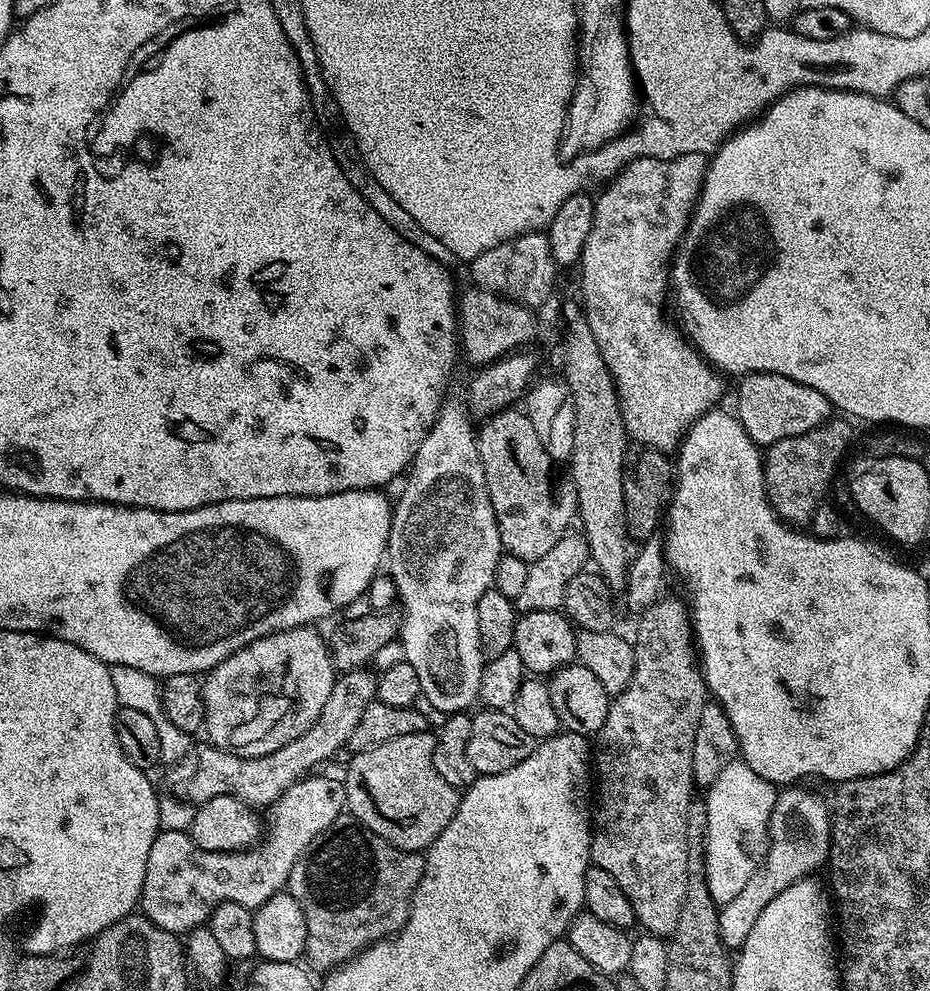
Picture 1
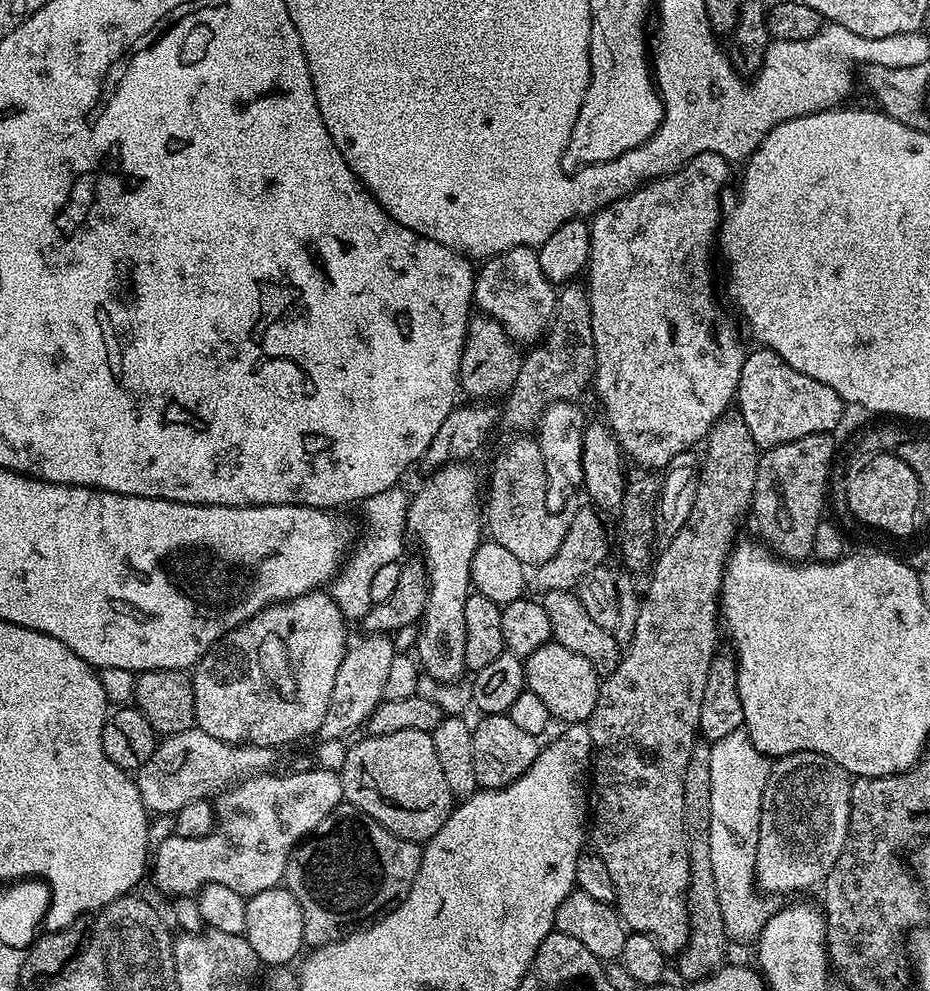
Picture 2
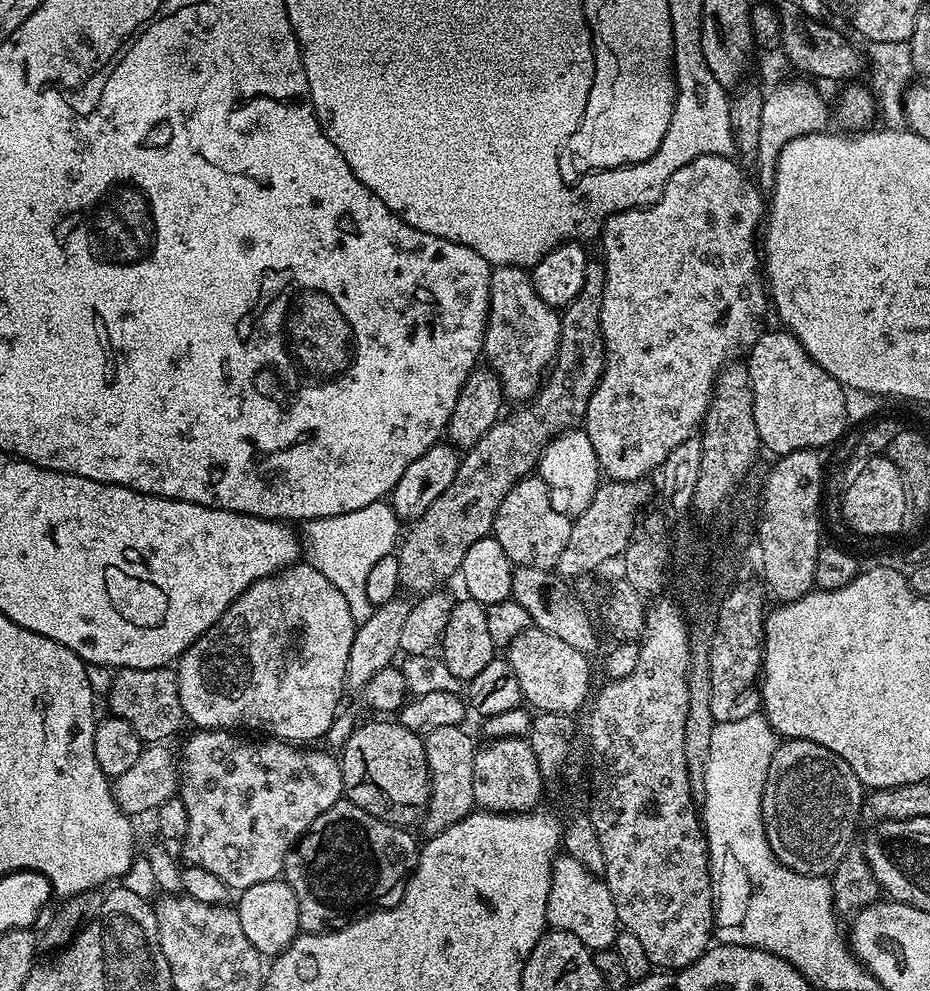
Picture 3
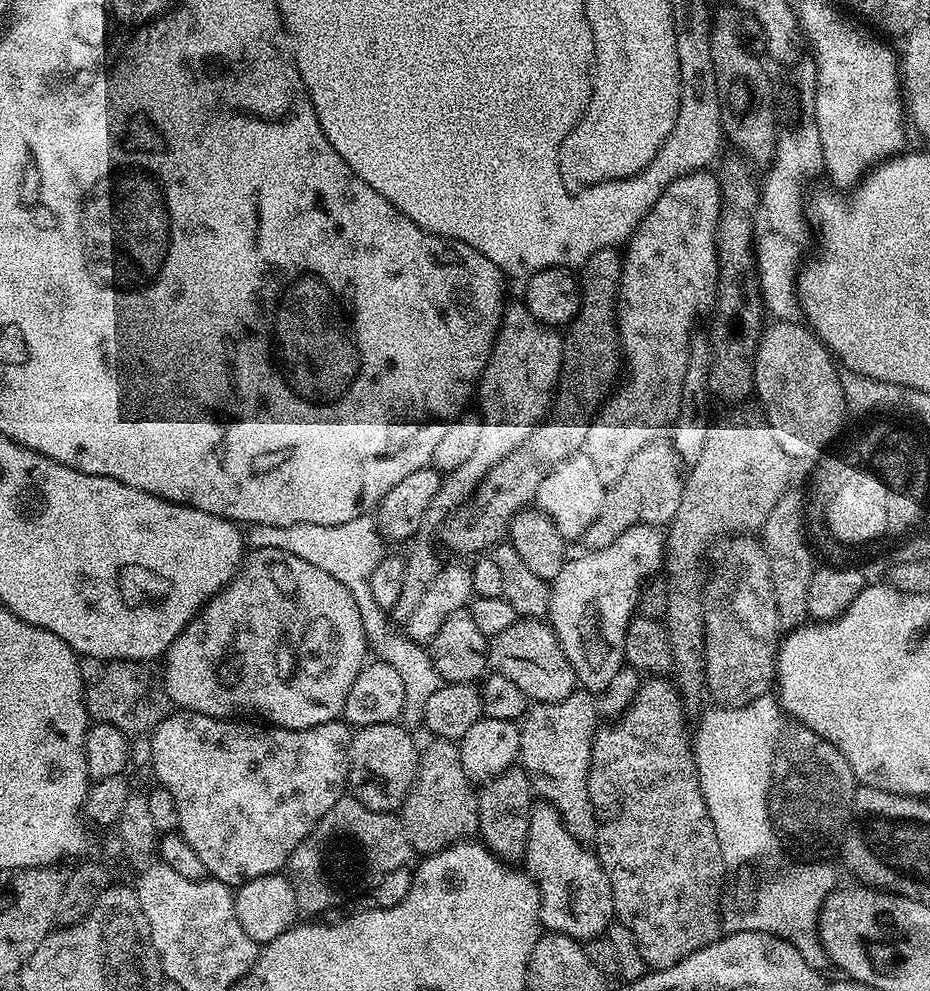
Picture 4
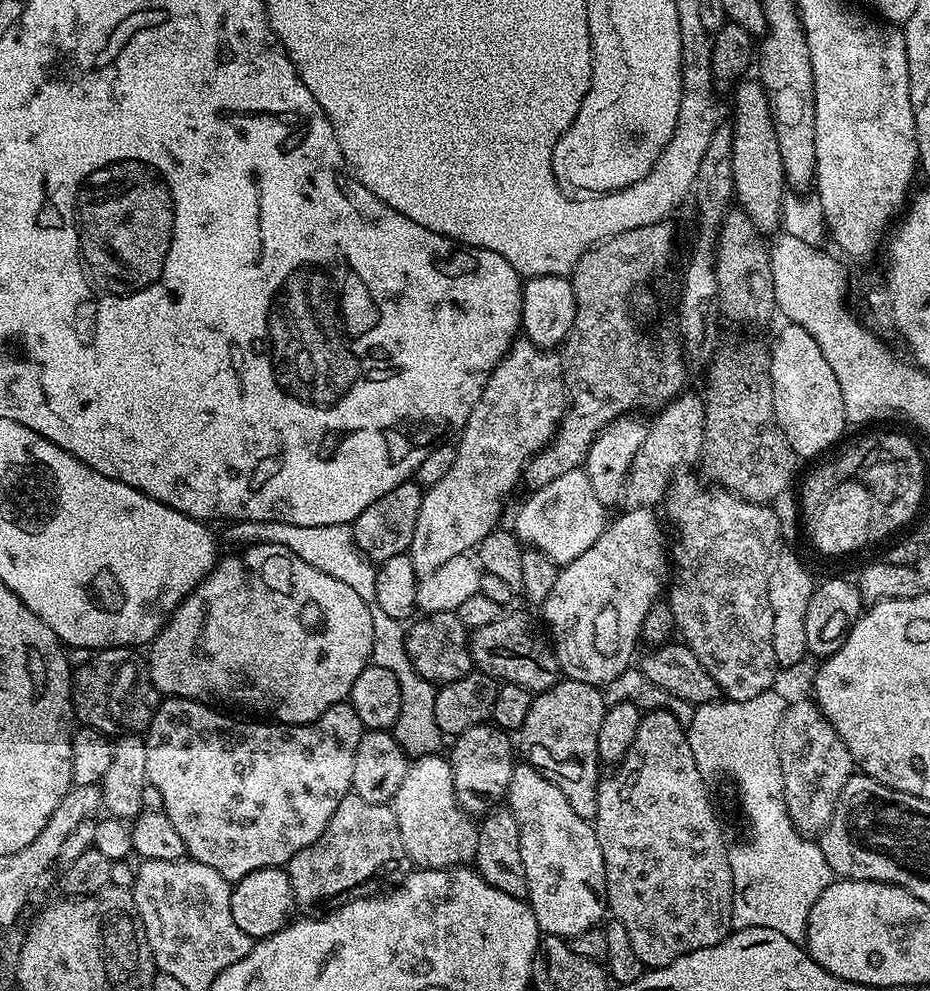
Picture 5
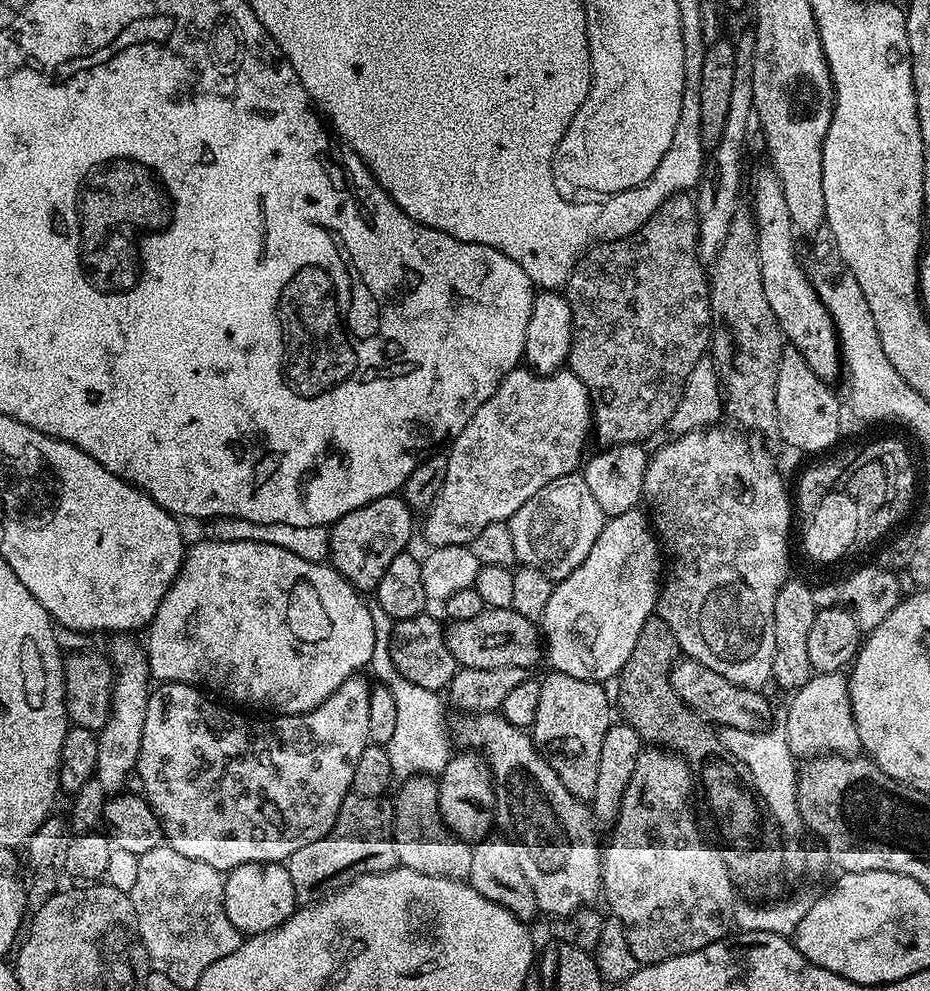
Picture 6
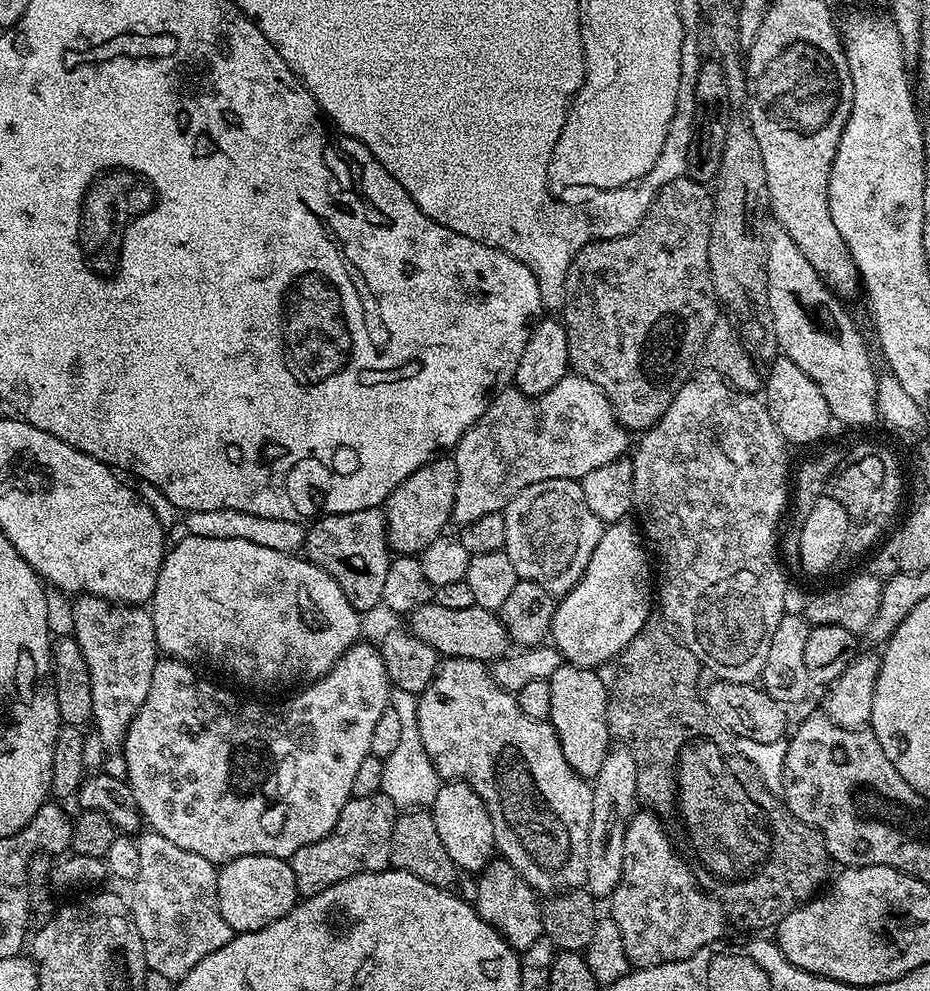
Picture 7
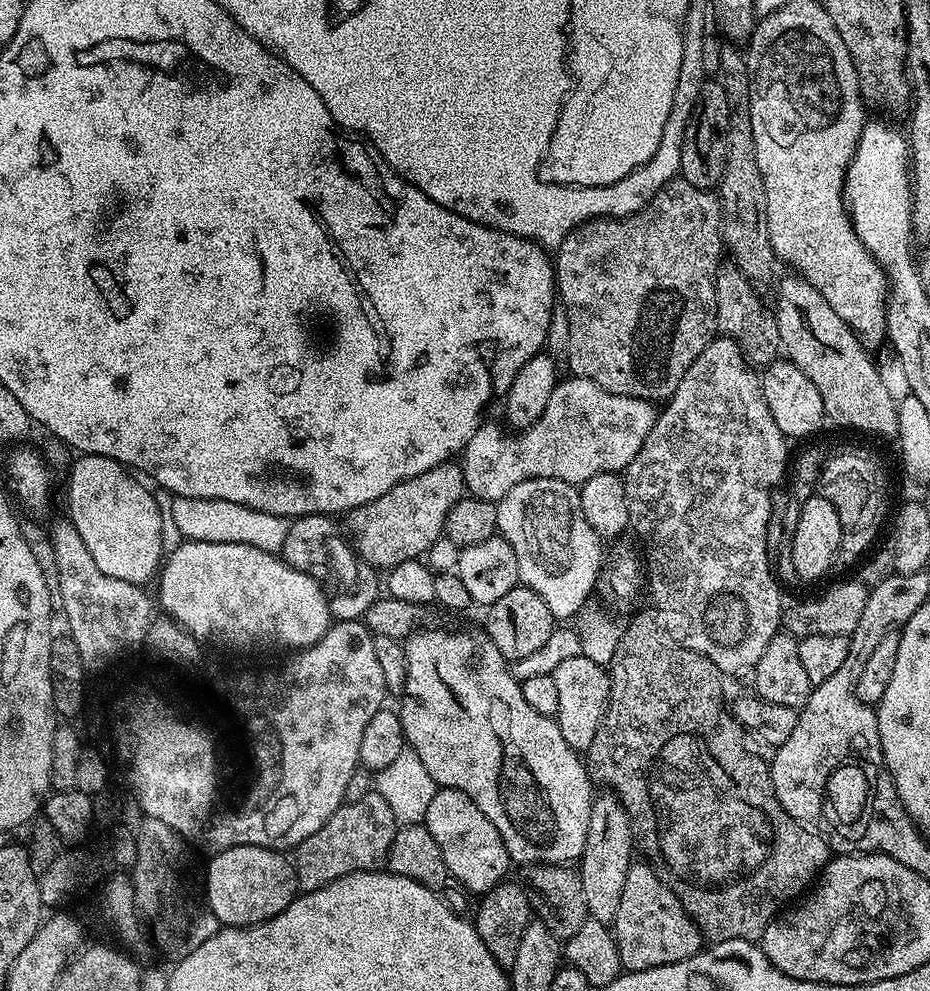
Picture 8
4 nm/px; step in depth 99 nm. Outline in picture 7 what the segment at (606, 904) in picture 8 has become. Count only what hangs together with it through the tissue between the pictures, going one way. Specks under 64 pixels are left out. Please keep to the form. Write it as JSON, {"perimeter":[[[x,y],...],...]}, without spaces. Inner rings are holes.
{"perimeter":[[[623,746],[613,747],[602,762],[598,774],[591,777],[594,794],[594,814],[590,814],[590,838],[586,850],[586,878],[588,893],[597,898],[608,898],[622,878],[623,846],[626,830],[638,811],[638,770],[636,759]]]}

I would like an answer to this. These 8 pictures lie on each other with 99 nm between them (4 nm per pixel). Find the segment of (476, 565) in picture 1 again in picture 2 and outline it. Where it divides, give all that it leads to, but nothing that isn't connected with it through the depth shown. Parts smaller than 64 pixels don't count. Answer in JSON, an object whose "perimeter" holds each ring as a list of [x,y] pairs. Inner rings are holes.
{"perimeter":[[[464,462],[447,464],[445,468],[437,468],[424,480],[424,485],[415,493],[411,493],[408,501],[408,520],[406,532],[416,539],[418,547],[424,551],[422,563],[428,585],[428,600],[424,603],[424,614],[418,624],[417,640],[414,656],[419,667],[434,680],[456,682],[465,675],[464,658],[466,656],[466,598],[472,588],[470,566],[474,558],[474,550],[482,542],[482,508],[476,505],[476,478]]]}

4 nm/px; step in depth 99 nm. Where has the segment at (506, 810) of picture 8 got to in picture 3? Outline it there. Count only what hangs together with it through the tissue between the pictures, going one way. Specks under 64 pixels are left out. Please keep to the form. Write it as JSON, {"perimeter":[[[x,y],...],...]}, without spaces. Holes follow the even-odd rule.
{"perimeter":[[[566,854],[557,855],[552,862],[552,885],[546,914],[548,924],[555,931],[574,934],[587,948],[593,950],[613,947],[617,931],[621,927],[615,912],[614,898],[605,881]]]}

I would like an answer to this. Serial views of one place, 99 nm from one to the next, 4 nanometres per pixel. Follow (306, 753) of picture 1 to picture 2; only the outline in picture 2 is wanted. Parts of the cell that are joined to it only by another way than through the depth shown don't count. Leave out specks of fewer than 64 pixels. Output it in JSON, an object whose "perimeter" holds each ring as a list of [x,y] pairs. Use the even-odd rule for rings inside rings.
{"perimeter":[[[368,634],[356,645],[349,647],[342,658],[342,666],[338,666],[338,674],[334,677],[334,690],[330,690],[330,702],[326,706],[326,718],[322,718],[322,726],[318,733],[324,742],[336,742],[347,732],[367,721],[371,712],[384,699],[386,673],[390,670],[390,662],[398,654],[393,644],[393,637],[388,634]],[[193,726],[163,737],[154,754],[146,758],[141,768],[135,769],[134,779],[138,794],[149,813],[175,814],[182,806],[195,800],[208,800],[220,795],[225,788],[240,783],[253,775],[254,770],[268,770],[277,753],[270,748],[253,748],[247,744],[223,744],[203,727]]]}

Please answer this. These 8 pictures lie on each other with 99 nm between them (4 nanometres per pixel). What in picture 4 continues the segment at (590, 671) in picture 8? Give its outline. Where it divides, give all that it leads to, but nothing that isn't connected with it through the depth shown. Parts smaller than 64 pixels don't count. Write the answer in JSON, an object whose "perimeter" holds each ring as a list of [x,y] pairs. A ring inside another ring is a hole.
{"perimeter":[[[577,690],[558,702],[533,703],[520,724],[518,764],[528,773],[533,793],[558,810],[566,830],[585,842],[596,838],[596,807],[588,793],[592,743],[598,727],[596,702],[591,691]]]}

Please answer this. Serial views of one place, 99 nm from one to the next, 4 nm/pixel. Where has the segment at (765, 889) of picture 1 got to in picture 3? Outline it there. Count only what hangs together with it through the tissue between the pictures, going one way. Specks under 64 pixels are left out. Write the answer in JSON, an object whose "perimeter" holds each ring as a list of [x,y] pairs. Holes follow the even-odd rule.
{"perimeter":[[[785,739],[783,742],[777,743],[770,761],[769,773],[766,774],[761,802],[762,822],[765,824],[766,838],[769,840],[770,850],[776,855],[777,862],[784,865],[785,868],[796,871],[798,875],[828,876],[835,872],[837,866],[842,862],[842,858],[847,856],[853,847],[852,839],[856,836],[856,823],[859,822],[860,816],[862,817],[865,795],[866,789],[861,784],[858,774],[854,774],[854,770],[850,770],[850,762],[838,758],[838,754],[834,754],[834,750],[826,750],[826,746],[818,746],[818,742],[810,742],[809,740]]]}

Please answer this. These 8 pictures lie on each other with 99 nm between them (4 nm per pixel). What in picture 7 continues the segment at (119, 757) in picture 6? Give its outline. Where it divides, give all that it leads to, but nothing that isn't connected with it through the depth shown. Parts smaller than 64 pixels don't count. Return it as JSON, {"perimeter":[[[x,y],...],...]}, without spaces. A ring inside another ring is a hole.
{"perimeter":[[[87,594],[77,595],[72,609],[74,610],[74,630],[72,633],[82,650],[82,656],[86,658],[86,664],[90,666],[90,694],[94,697],[94,710],[92,711],[91,723],[93,725],[96,724],[96,736],[100,739],[102,747],[116,748],[116,750],[123,749],[124,739],[130,730],[130,722],[134,722],[134,718],[142,710],[142,704],[146,702],[146,694],[150,694],[150,678],[154,678],[154,666],[158,659],[156,635],[154,634],[154,622],[152,621],[151,611],[144,606],[114,606],[113,601],[103,600],[101,596],[90,596]]]}

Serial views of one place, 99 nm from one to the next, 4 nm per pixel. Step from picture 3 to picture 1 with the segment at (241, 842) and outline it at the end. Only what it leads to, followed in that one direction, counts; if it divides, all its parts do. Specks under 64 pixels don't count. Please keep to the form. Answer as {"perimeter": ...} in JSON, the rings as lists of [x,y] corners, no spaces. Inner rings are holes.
{"perimeter":[[[320,774],[309,775],[290,786],[287,794],[276,801],[276,821],[268,841],[266,836],[259,845],[260,850],[256,848],[247,854],[207,852],[193,842],[188,832],[161,831],[150,846],[144,889],[138,901],[139,911],[162,930],[187,934],[207,925],[213,910],[220,904],[238,902],[238,906],[255,910],[274,893],[285,891],[296,859],[314,838],[318,838],[318,834],[328,831],[341,819],[340,811],[343,813],[346,808],[341,789],[332,788],[326,777],[316,775]]]}

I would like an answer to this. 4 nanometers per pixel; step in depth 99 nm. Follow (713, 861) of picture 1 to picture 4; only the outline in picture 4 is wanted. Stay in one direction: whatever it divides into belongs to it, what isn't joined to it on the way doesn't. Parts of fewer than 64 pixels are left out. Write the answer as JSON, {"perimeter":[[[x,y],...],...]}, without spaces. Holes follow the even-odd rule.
{"perimeter":[[[772,694],[766,696],[759,696],[754,702],[748,703],[744,707],[726,708],[723,706],[712,706],[712,709],[705,709],[699,719],[701,718],[698,728],[692,738],[693,741],[693,756],[696,762],[696,769],[699,772],[699,784],[702,786],[703,798],[706,799],[706,806],[708,813],[710,814],[711,821],[714,822],[714,830],[718,837],[718,846],[721,847],[722,858],[724,858],[724,864],[727,868],[728,875],[728,887],[726,890],[726,897],[723,905],[722,913],[722,925],[723,929],[729,933],[740,932],[760,932],[774,934],[776,937],[782,937],[786,941],[790,941],[792,945],[799,951],[802,958],[805,958],[806,962],[812,960],[810,966],[812,968],[820,969],[820,960],[829,960],[824,948],[819,942],[819,922],[821,907],[825,904],[826,898],[831,892],[837,889],[836,884],[836,872],[835,870],[826,865],[829,863],[819,861],[802,861],[793,860],[787,856],[786,850],[780,841],[780,837],[773,830],[772,820],[769,817],[769,790],[772,785],[773,776],[773,760],[776,757],[776,750],[779,744],[779,739],[782,735],[782,729],[784,722],[784,711],[780,707],[779,699]]]}

